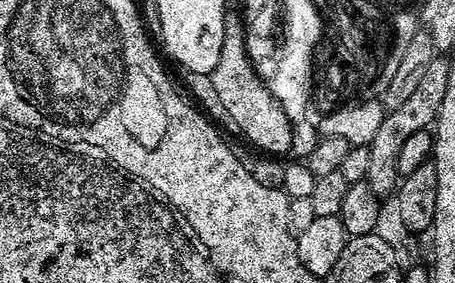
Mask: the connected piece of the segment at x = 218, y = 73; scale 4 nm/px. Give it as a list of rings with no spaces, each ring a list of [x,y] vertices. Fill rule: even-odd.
[[[222,40],[222,56],[218,56],[218,64],[214,64],[211,73],[214,89],[226,112],[230,112],[232,126],[240,129],[250,145],[268,154],[287,155],[292,148],[292,125],[280,102],[268,91],[267,81],[256,75],[251,56],[250,48],[236,50],[236,44]]]

